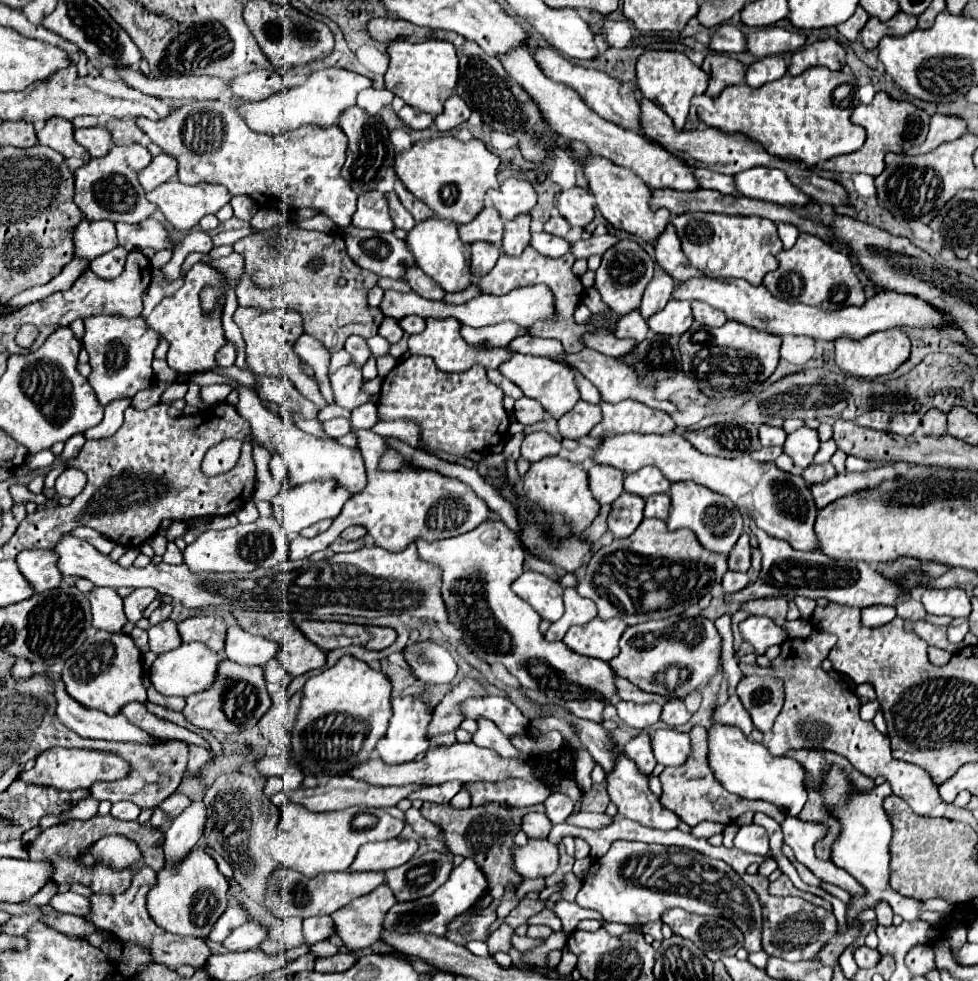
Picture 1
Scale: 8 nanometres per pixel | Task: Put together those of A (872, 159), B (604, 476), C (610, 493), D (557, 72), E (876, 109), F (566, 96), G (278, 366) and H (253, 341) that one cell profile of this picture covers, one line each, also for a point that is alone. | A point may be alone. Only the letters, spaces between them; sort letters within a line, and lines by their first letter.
A E
B C
D
F
G H

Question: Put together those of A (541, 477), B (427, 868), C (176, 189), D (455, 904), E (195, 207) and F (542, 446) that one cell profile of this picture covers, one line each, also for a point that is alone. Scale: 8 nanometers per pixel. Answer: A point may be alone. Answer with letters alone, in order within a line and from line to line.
A
B
C E
D
F

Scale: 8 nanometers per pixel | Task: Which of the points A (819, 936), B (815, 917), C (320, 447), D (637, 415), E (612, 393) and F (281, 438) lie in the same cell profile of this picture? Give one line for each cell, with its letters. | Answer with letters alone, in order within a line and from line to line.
A B
C F
D
E

